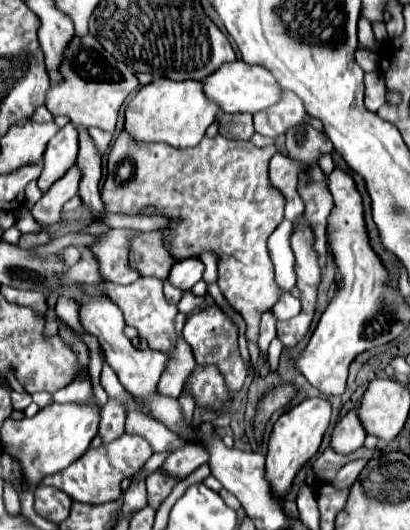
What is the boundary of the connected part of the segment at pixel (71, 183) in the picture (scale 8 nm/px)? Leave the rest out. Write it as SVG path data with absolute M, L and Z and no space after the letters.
M73 165L59 181L53 183L53 187L43 193L43 197L35 203L35 207L31 209L31 215L33 219L41 225L41 227L47 227L47 225L55 225L59 219L61 219L61 209L63 205L79 191L79 179L81 179L81 173L79 169Z

